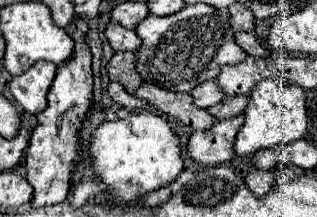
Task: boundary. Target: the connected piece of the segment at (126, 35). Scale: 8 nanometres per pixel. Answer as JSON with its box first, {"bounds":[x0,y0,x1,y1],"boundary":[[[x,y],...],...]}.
{"bounds":[105,23,141,51],"boundary":[[[109,23],[105,29],[105,37],[113,51],[137,51],[141,47],[141,39],[131,29],[121,27],[119,23]]]}

